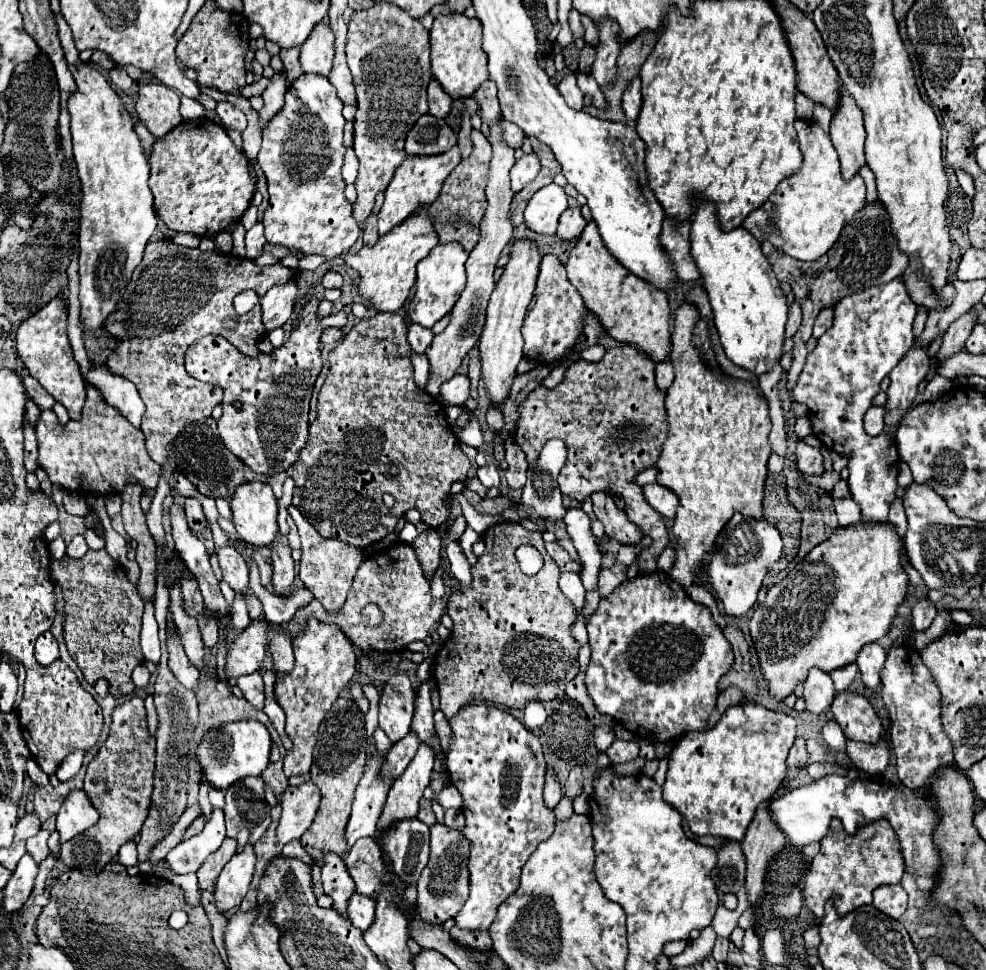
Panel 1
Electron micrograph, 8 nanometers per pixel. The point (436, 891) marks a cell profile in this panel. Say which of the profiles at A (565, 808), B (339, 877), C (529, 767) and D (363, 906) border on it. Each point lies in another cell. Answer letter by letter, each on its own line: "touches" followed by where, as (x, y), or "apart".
A: apart
B: apart
C: touches (468, 871)
D: apart

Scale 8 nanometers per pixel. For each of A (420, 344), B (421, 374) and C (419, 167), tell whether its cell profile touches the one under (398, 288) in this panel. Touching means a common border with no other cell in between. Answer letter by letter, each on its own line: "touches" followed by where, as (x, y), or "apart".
A: apart
B: apart
C: touches (405, 218)

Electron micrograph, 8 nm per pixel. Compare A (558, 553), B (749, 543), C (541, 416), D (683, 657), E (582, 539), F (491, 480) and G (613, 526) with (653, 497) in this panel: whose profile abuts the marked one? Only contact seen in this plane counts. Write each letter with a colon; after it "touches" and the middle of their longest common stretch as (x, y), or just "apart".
A: apart
B: apart
C: touches (652, 505)
D: apart
E: apart
F: apart
G: apart

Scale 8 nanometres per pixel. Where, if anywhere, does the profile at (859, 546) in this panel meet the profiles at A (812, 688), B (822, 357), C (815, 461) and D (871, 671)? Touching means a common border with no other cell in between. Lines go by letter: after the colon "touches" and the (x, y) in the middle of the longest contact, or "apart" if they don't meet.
A: touches (815, 667)
B: touches (873, 521)
C: apart
D: touches (862, 647)

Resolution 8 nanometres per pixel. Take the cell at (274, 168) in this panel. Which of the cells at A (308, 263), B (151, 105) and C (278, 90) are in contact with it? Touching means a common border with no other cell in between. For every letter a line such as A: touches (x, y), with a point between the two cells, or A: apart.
A: touches (315, 254)
B: apart
C: touches (281, 107)

